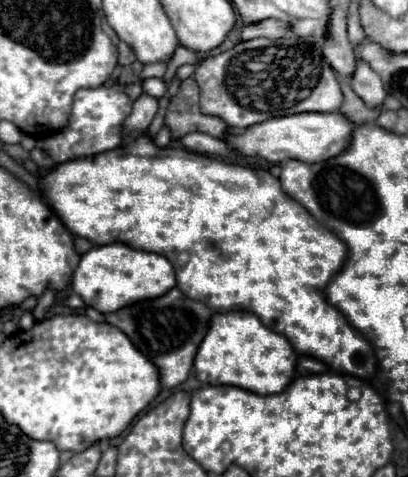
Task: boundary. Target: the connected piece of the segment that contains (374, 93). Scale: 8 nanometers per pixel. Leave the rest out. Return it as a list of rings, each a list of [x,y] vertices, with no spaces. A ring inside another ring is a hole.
[[[361,58],[355,60],[355,70],[347,78],[347,82],[351,84],[351,88],[355,90],[355,94],[369,108],[381,108],[381,102],[387,96],[387,92],[383,88],[383,82],[381,82],[379,74],[375,70],[371,70],[371,66],[365,60],[361,60]]]

